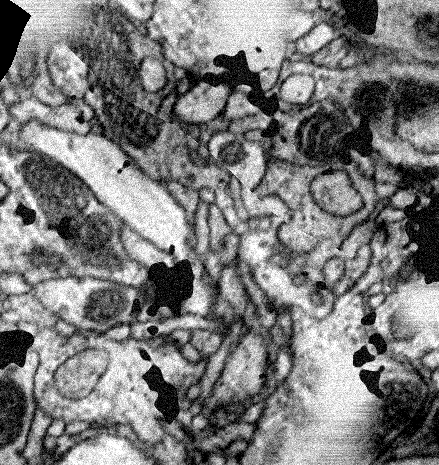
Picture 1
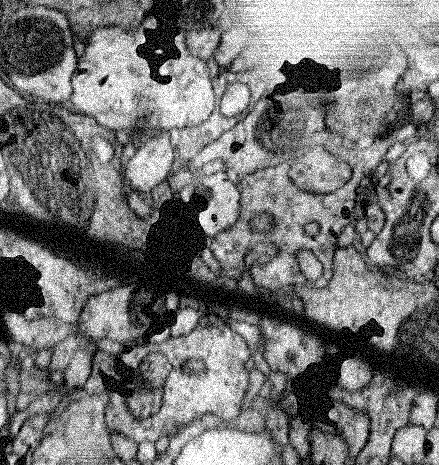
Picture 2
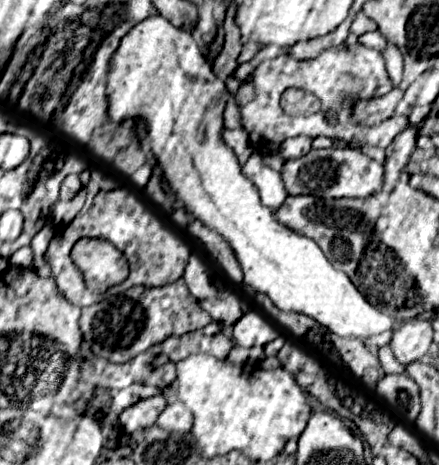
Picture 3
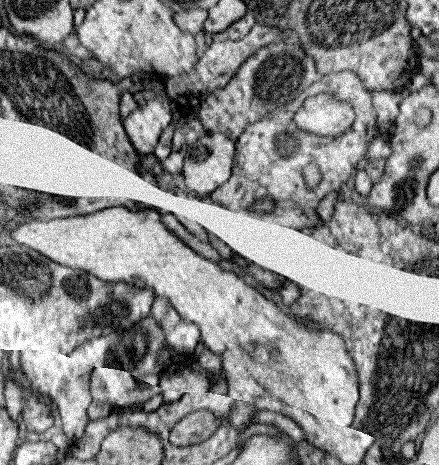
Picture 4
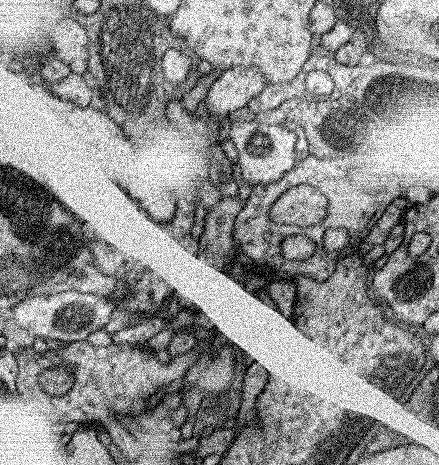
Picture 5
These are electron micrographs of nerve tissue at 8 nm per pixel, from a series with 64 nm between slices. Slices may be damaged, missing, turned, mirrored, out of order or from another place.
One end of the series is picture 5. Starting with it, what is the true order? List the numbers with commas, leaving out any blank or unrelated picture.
5, 1, 2, 3, 4

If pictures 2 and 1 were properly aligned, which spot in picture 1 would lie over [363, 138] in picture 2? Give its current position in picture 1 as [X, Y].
[389, 185]

